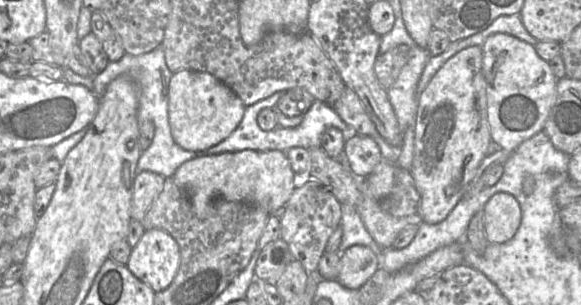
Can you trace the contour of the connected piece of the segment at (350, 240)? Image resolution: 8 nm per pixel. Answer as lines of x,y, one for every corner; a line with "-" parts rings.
341,204
342,240
338,252
344,252
352,245
364,245
369,247
378,257
381,264
381,248
367,231
356,206

